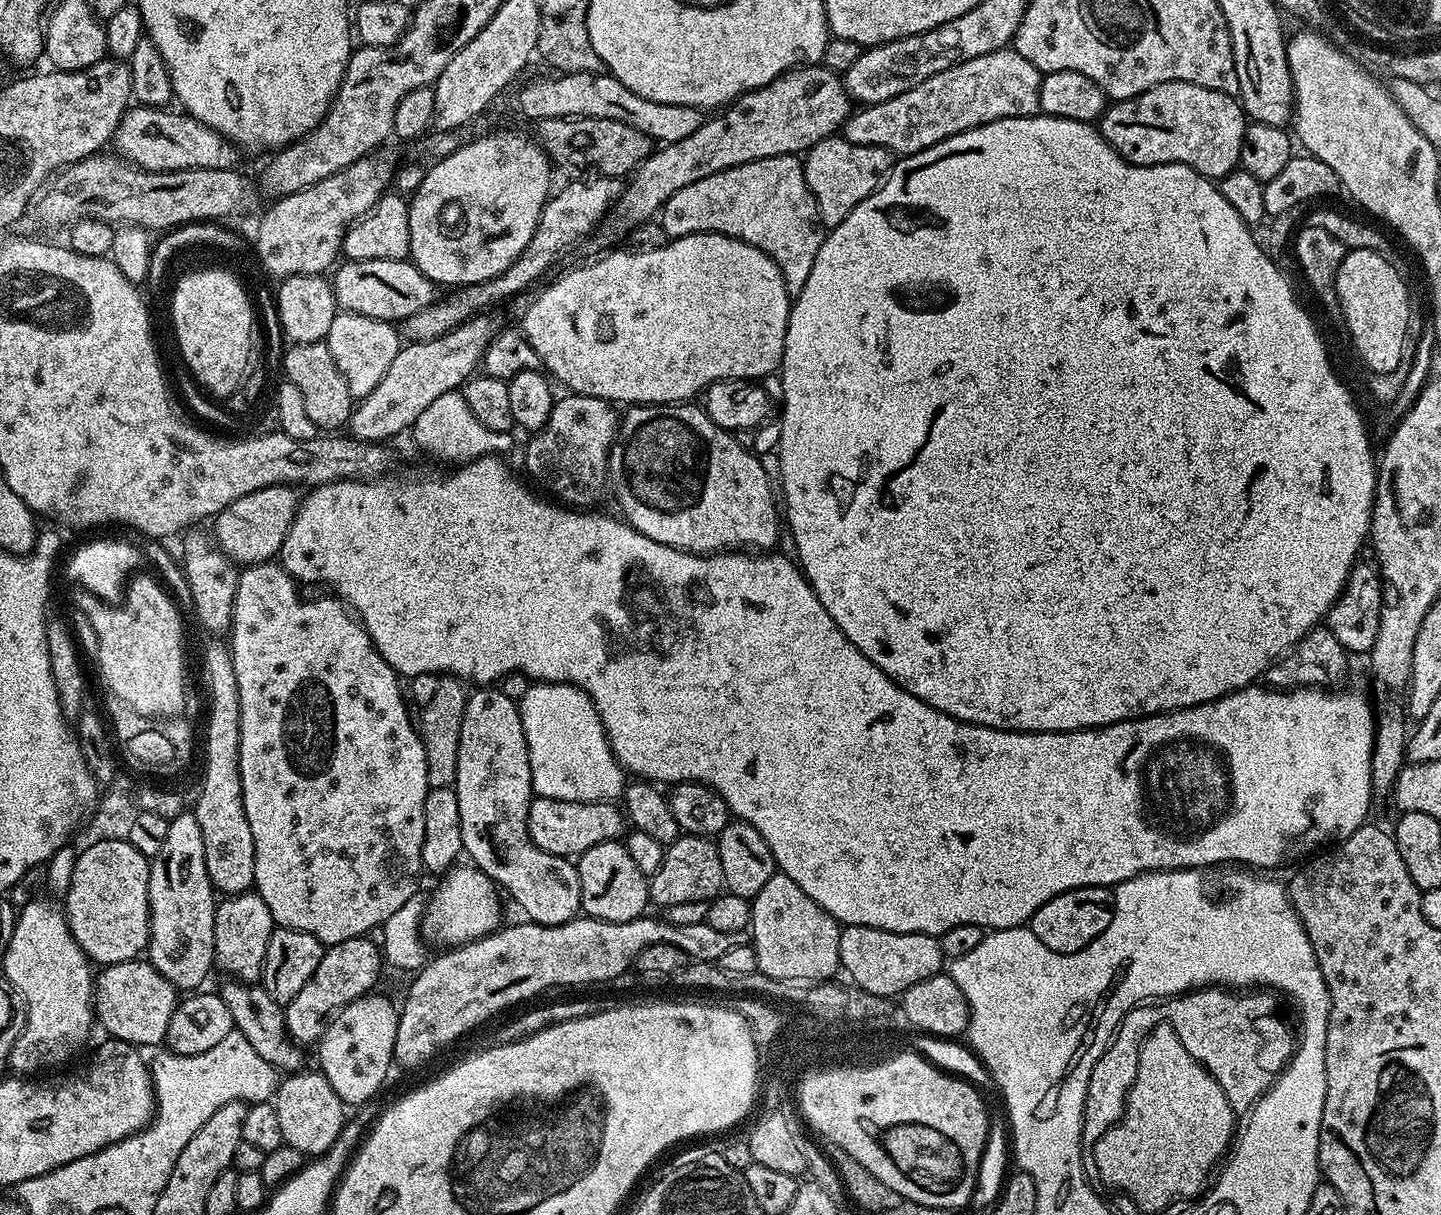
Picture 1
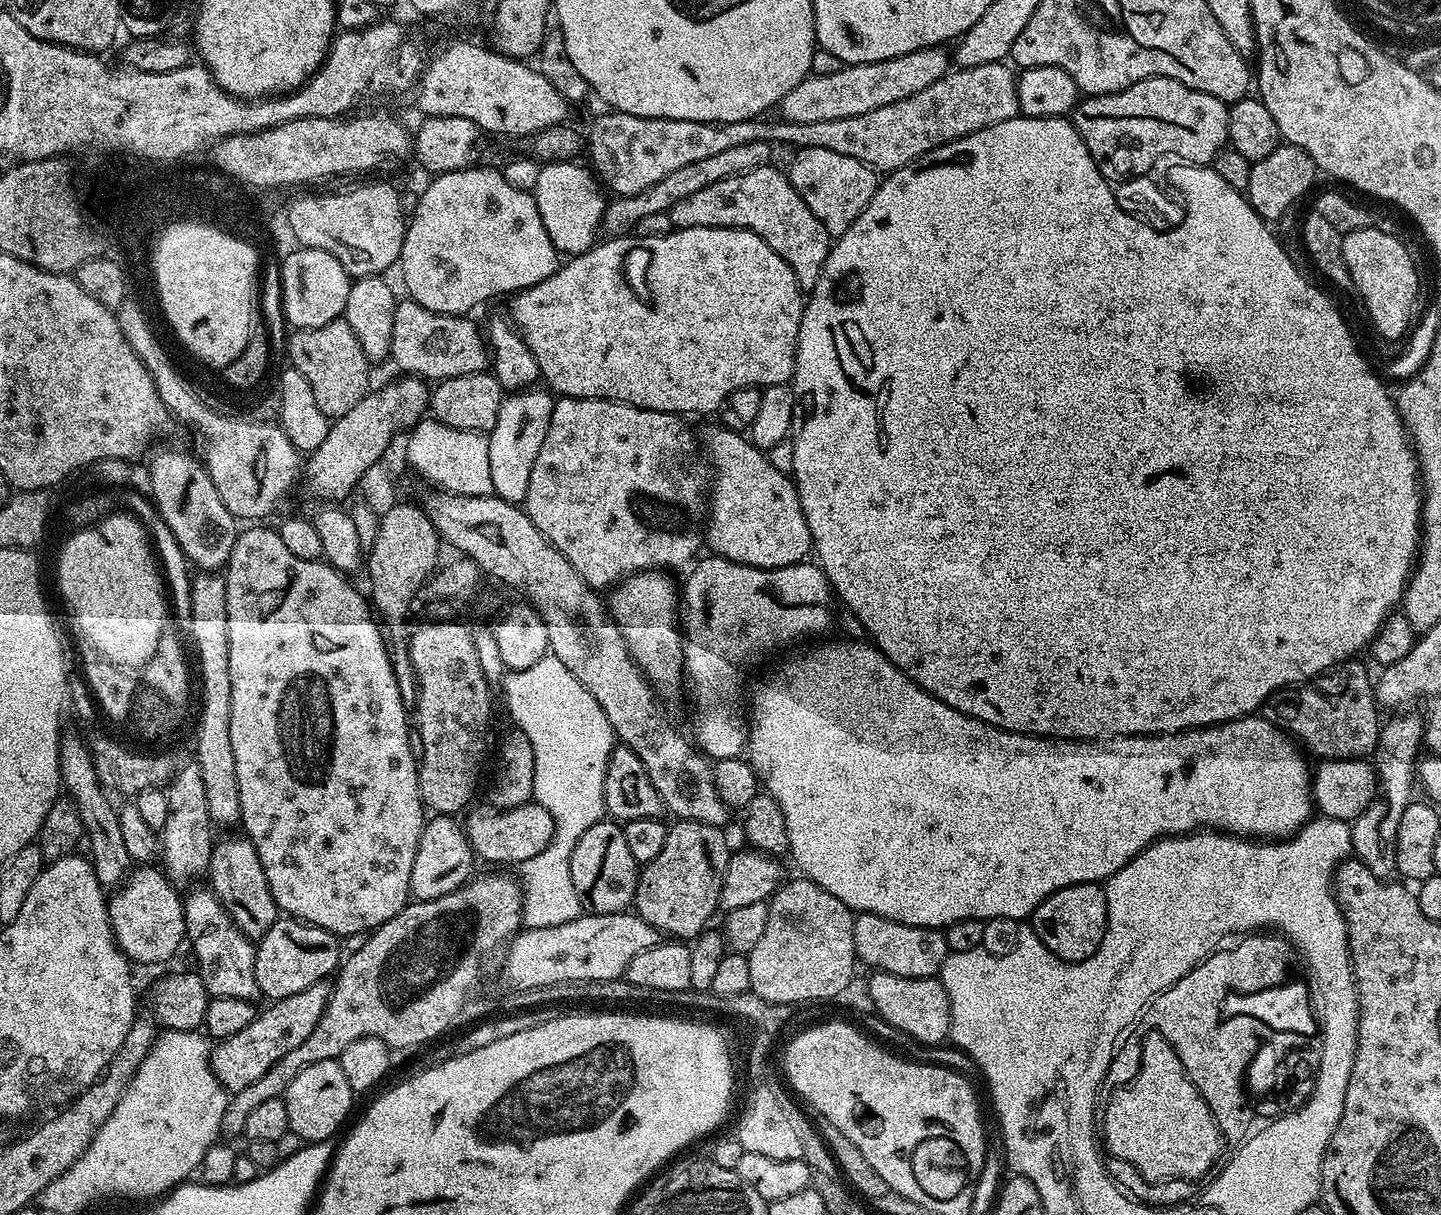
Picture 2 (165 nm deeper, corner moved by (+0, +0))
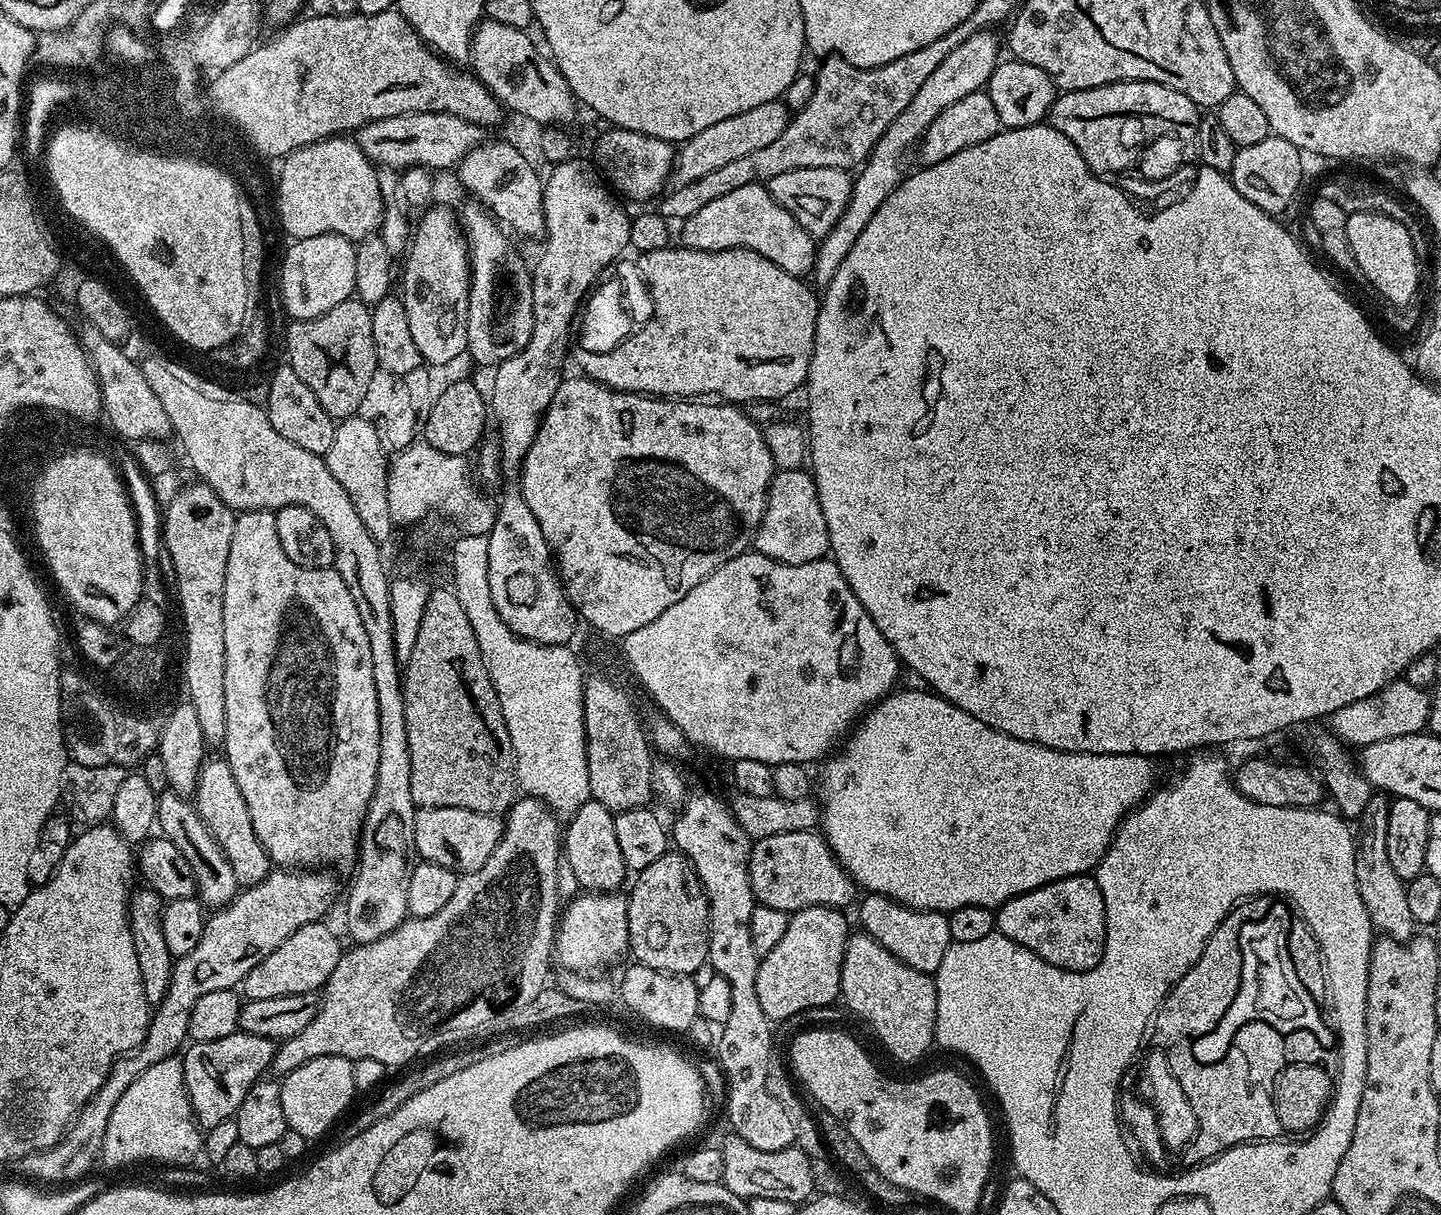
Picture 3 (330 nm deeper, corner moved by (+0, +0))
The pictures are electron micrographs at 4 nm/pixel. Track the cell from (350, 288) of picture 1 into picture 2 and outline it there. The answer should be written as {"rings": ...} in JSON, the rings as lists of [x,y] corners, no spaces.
{"rings":[[[677,228],[665,236],[643,240],[643,247],[648,248],[648,292],[652,295],[652,308],[636,297],[635,290],[628,285],[628,280],[624,277],[624,259],[627,258],[628,252],[635,250],[637,241],[628,234],[613,236],[605,241],[605,244],[603,242],[593,244],[592,248],[581,256],[571,257],[564,262],[568,264],[561,263],[550,278],[524,288],[511,297],[510,319],[526,342],[530,354],[534,354],[543,383],[553,393],[560,396],[581,396],[591,400],[618,400],[622,404],[632,404],[636,408],[655,412],[685,414],[684,412],[718,411],[719,413],[727,405],[728,398],[738,390],[743,388],[763,390],[772,384],[788,384],[791,381],[792,371],[796,365],[798,330],[802,322],[806,296],[805,293],[800,293],[802,285],[797,280],[792,267],[778,253],[770,250],[770,246],[766,246],[766,242],[758,238],[758,234],[754,234],[749,228]]]}

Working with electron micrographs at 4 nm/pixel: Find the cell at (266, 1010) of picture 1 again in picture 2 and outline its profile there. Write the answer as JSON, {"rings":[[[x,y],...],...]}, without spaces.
{"rings":[[[193,887],[184,901],[184,934],[187,947],[192,947],[196,955],[195,967],[212,998],[242,998],[253,1002],[261,999],[258,978],[254,978],[254,962],[256,961],[256,944],[249,940],[230,914],[222,906],[211,887]]]}

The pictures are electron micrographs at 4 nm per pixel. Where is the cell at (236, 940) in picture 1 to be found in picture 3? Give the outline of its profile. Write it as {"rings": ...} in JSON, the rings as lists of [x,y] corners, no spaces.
{"rings":[[[205,759],[204,765],[200,767],[194,803],[202,822],[206,822],[206,830],[214,834],[214,842],[218,842],[222,854],[226,854],[226,862],[230,862],[234,870],[237,885],[257,884],[273,871],[274,865],[268,859],[262,842],[258,842],[258,834],[254,834],[254,822],[250,822],[246,798],[242,798],[242,790],[238,790],[238,782],[234,782],[234,774],[227,759],[219,759]]]}

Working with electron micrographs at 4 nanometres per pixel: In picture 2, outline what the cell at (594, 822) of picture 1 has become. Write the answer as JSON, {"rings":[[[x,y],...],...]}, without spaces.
{"rings":[[[535,802],[519,804],[517,808],[487,811],[474,813],[468,824],[466,820],[466,831],[473,853],[479,859],[481,856],[482,859],[489,860],[492,866],[519,866],[522,862],[534,858],[534,854],[542,854],[542,850],[550,846],[556,833],[552,815],[541,804]]]}

